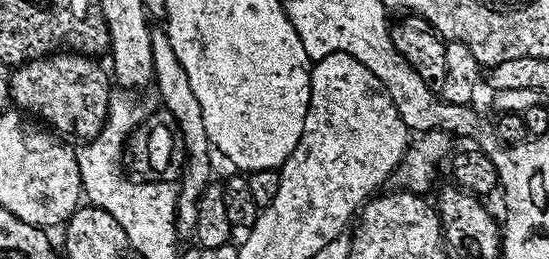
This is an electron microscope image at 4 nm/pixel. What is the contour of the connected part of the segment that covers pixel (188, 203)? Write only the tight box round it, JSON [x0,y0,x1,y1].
[153,27,211,235]

